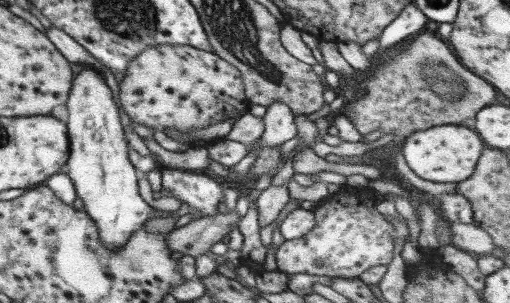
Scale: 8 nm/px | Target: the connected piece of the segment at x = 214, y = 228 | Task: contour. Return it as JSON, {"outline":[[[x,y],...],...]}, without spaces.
{"outline":[[[226,210],[214,217],[194,219],[184,227],[174,228],[168,233],[167,248],[171,252],[191,255],[193,258],[208,253],[208,248],[228,236],[228,232],[238,226],[240,219],[235,210]]]}

